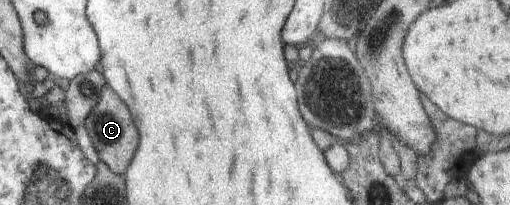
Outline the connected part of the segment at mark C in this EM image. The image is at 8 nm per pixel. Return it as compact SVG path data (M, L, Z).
M105 86L103 92L100 92L97 106L91 110L91 114L87 116L83 126L87 130L100 160L105 162L115 174L123 175L137 148L137 128L133 126L131 114L129 114L127 106L121 102L121 98L117 98L117 94Z

